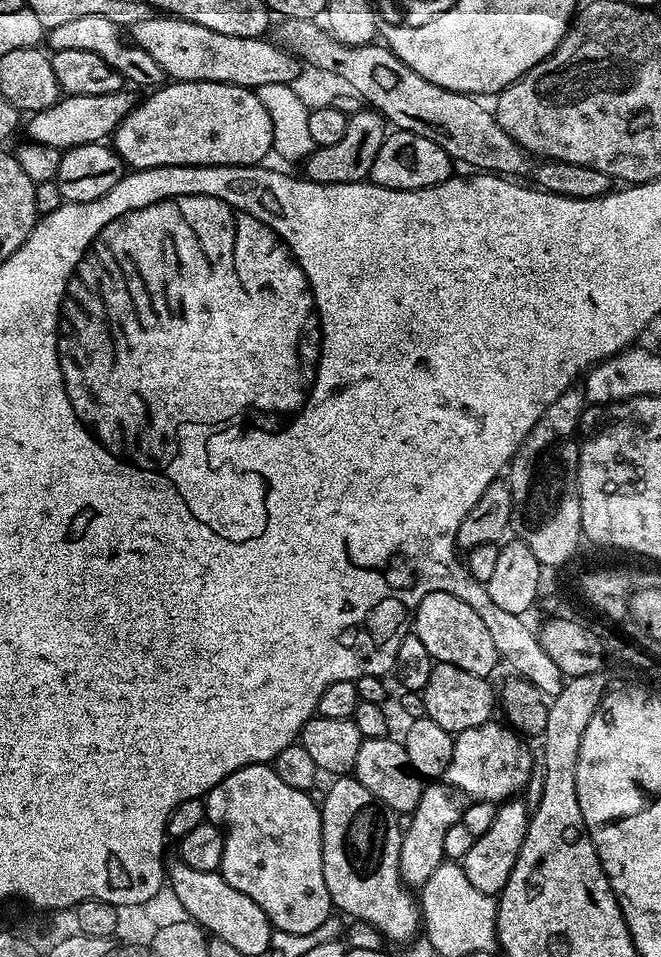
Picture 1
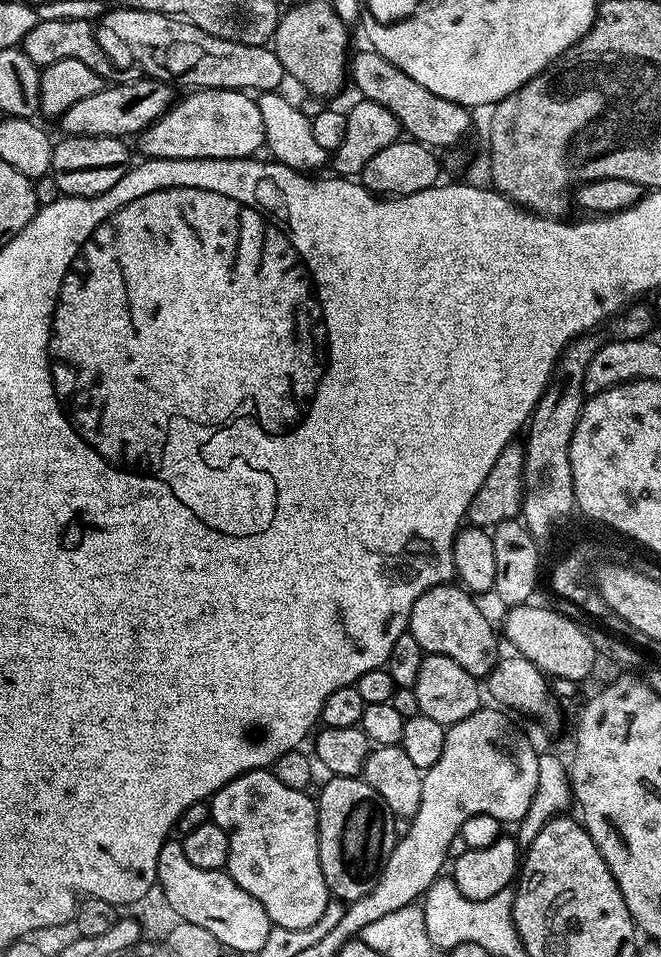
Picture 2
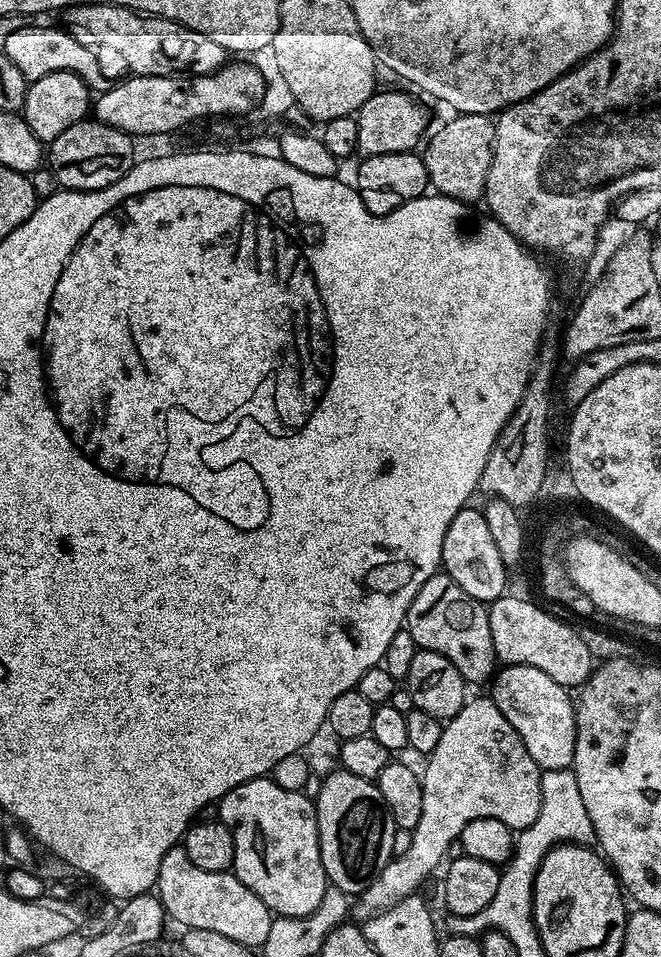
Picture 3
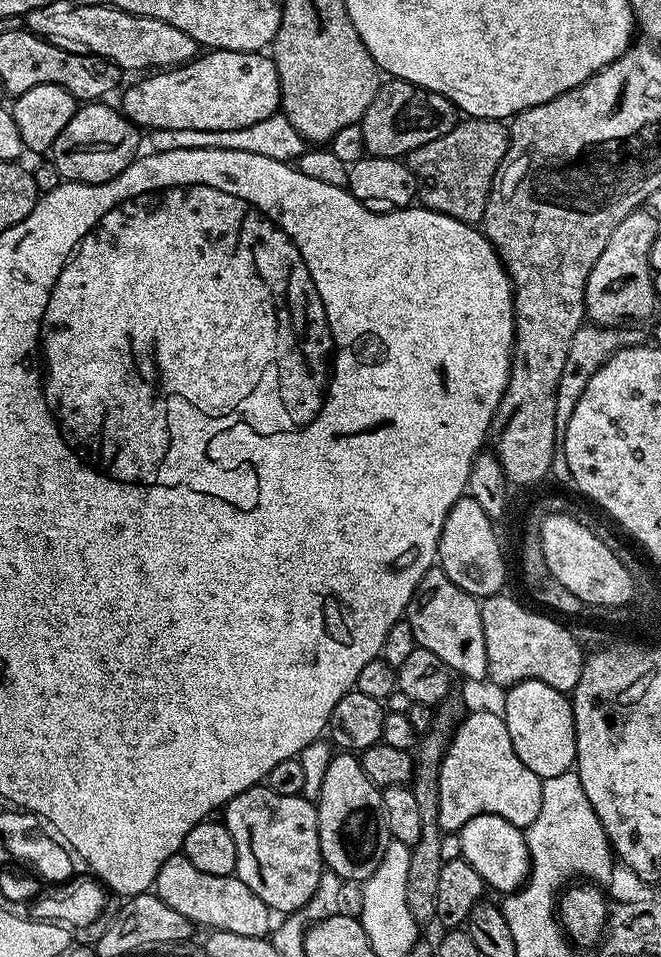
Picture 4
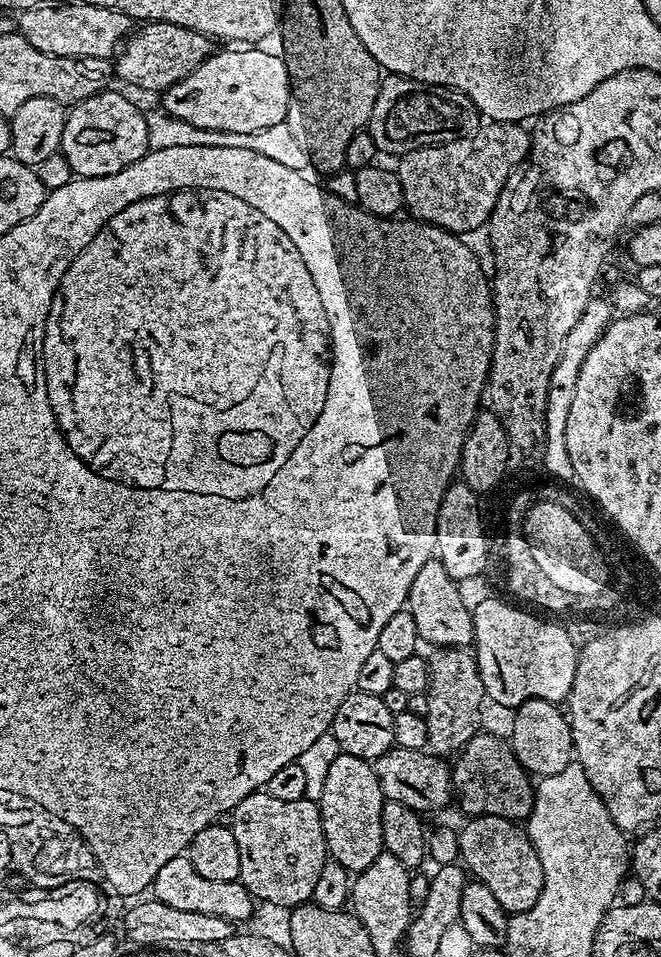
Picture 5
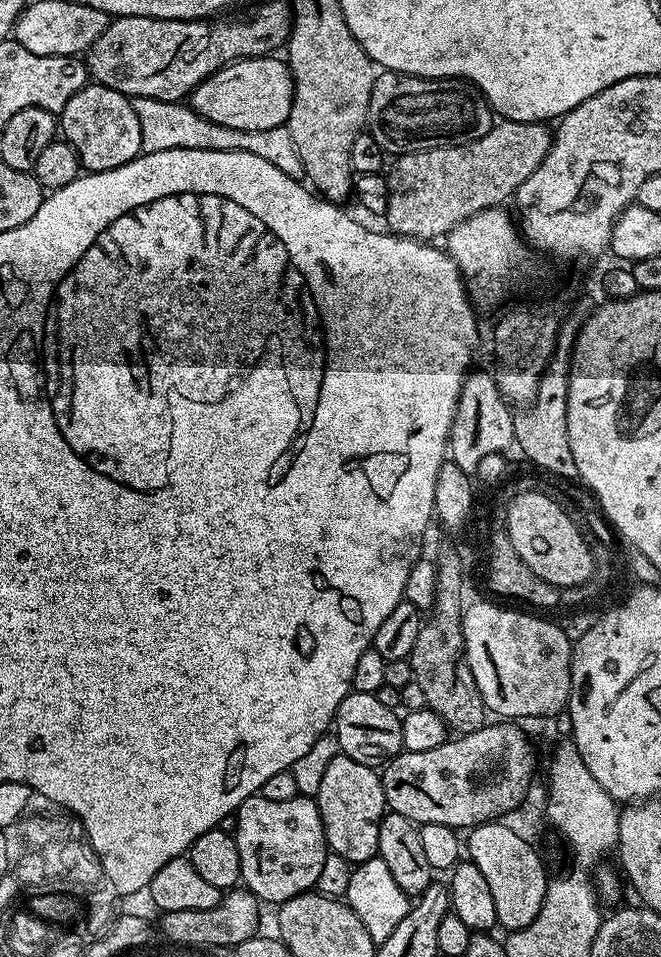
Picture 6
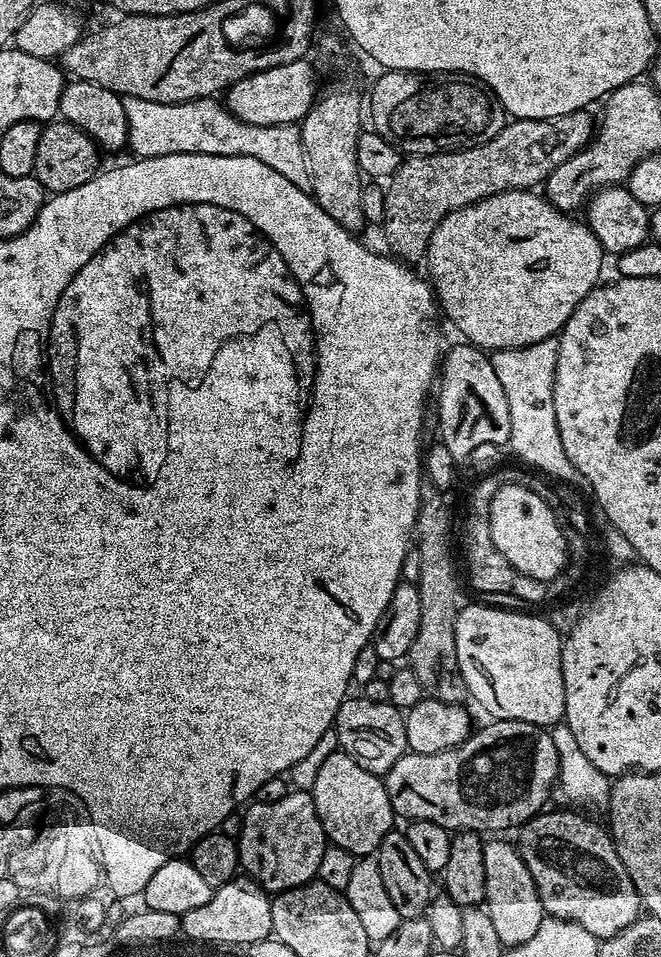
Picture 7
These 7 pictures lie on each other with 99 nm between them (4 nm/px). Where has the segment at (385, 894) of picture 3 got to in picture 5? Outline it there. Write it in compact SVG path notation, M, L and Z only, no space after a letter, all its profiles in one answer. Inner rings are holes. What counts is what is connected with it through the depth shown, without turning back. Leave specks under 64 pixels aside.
M485 734L476 735L467 745L463 747L459 755L455 757L455 760L454 767L452 768L452 783L455 791L458 793L458 800L460 796L461 810L468 812L467 815L469 817L488 814L493 811L491 784L492 776L500 776L499 815L509 818L527 818L530 813L532 813L532 797L534 795L534 788L531 783L528 785L528 780L530 780L529 773L521 767L521 764L516 760L516 756L511 747L509 747L503 739Z

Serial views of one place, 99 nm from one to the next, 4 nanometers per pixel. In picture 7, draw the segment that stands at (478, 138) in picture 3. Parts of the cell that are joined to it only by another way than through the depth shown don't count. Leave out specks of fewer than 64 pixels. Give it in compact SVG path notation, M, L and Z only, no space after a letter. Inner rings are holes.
M581 110L562 114L558 118L542 118L541 120L509 119L504 129L490 142L482 142L473 148L457 148L452 152L436 152L434 155L420 155L403 159L399 170L389 179L385 187L385 213L380 231L384 234L384 242L395 259L407 264L415 264L427 255L427 246L438 222L448 213L470 206L482 198L490 198L494 194L502 194L506 190L519 188L535 189L537 185L548 179L548 175L562 162L566 162L574 154L578 154L588 146L594 135L594 116L591 111Z

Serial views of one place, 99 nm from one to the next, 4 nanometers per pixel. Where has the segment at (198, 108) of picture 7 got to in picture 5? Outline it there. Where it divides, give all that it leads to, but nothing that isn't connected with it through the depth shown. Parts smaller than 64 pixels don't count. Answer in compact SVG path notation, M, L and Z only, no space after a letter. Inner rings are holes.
M163 110L149 111L148 118L148 146L153 152L170 150L170 146L222 146L223 148L237 148L244 153L262 154L266 158L274 158L274 162L282 162L282 166L290 166L290 170L304 172L309 167L308 155L302 146L290 134L287 122L278 126L266 126L266 130L254 130L254 134L234 134L233 132L219 132L218 130L202 130L198 126L190 126L190 122L182 122Z

